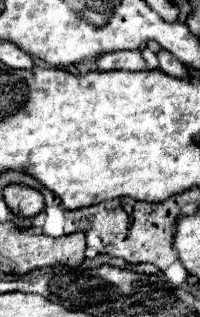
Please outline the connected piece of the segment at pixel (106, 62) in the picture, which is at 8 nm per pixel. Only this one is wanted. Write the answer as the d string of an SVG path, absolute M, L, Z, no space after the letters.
M138 50L106 52L98 58L98 70L146 70L146 62Z

